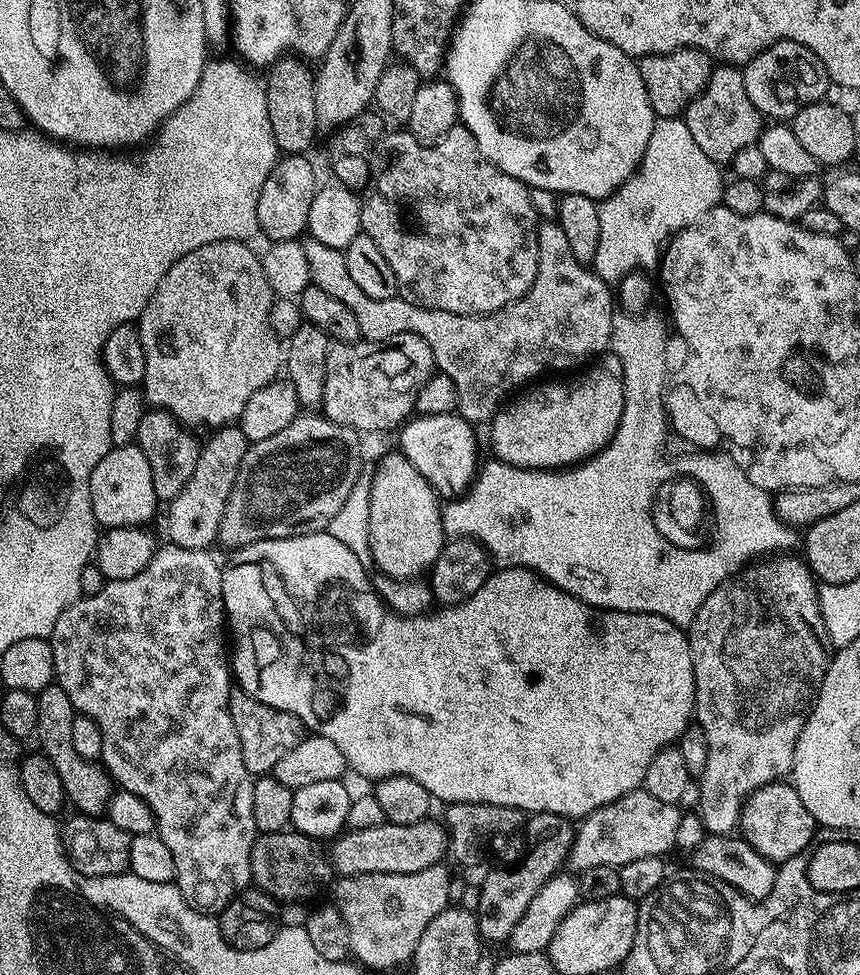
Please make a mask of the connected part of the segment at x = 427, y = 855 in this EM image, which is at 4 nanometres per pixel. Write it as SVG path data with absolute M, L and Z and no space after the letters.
M434 818L409 826L387 822L378 827L354 830L341 835L330 850L333 869L343 877L357 873L420 873L438 863L443 863L449 853L449 832L441 821Z

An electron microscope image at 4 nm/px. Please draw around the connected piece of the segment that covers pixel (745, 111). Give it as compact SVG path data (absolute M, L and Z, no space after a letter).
M736 66L713 67L707 87L697 100L692 101L682 119L702 154L721 166L731 165L743 148L753 147L762 131L762 117L754 102L750 102L750 94L746 94L743 71Z

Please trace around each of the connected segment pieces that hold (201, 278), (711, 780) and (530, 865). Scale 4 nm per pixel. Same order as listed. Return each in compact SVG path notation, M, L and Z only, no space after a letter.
M223 240L222 242L210 242L210 246L198 246L198 250L190 250L190 254L178 258L178 262L174 262L174 266L170 266L170 270L166 270L162 282L158 282L158 290L154 290L150 302L144 308L144 313L140 315L138 327L142 338L142 350L146 354L146 374L142 385L145 401L157 409L171 412L185 425L228 426L239 421L243 407L246 406L250 396L256 390L262 390L267 384L275 381L278 376L276 371L279 368L281 371L282 344L276 341L276 336L272 333L272 324L268 321L268 315L272 312L274 293L264 278L261 257L257 253L255 256L248 247L249 245L242 240Z
M772 554L757 559L723 580L706 602L702 602L686 632L696 687L694 720L706 734L708 743L706 766L698 776L698 814L704 819L705 829L712 834L731 833L739 825L740 810L751 792L791 773L800 731L808 720L828 668L830 652L824 649L825 641L818 631L824 627L818 581L799 555L788 555L792 554Z
M533 812L527 817L526 833L532 839L528 853L513 868L490 869L484 876L484 882L482 881L481 906L478 912L480 935L485 941L507 941L518 918L526 914L526 906L530 906L534 894L538 894L538 890L542 890L542 886L546 886L546 882L556 876L565 865L572 843L576 840L576 829L577 825L562 814Z

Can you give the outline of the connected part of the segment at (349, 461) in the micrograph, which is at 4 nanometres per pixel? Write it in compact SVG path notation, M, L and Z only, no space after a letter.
M300 414L273 437L249 443L248 453L246 458L242 458L242 466L234 482L234 490L230 490L226 510L222 510L219 543L224 543L231 550L239 550L263 540L281 540L325 531L334 514L342 510L342 502L346 502L350 490L354 490L354 482L362 470L362 464L356 461L356 452L352 449L356 439L358 436L353 429L335 424L323 415Z

